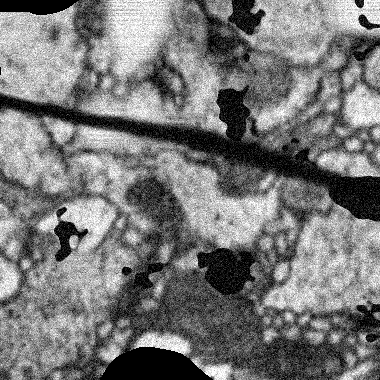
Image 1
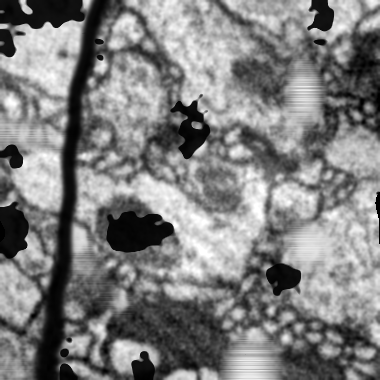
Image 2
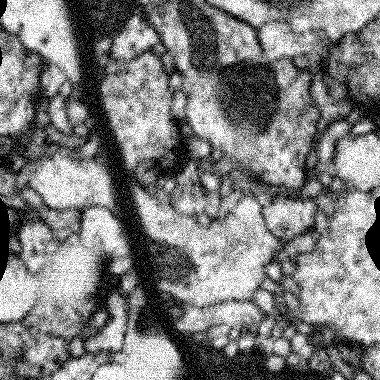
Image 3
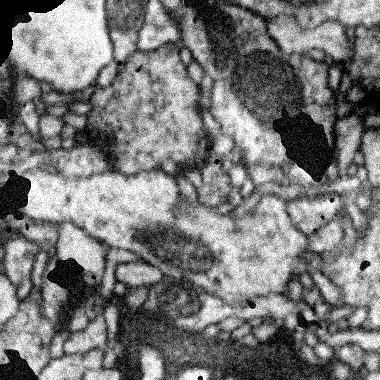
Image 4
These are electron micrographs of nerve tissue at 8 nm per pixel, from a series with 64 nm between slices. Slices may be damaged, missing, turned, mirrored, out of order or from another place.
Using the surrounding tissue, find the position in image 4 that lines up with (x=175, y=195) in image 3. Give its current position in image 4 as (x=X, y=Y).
(x=200, y=186)

